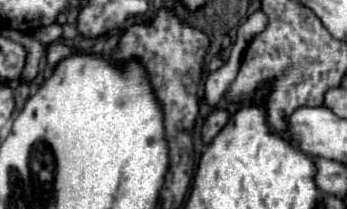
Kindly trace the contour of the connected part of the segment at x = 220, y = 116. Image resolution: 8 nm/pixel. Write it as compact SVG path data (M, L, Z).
M216 109L214 113L210 113L202 127L202 143L208 145L224 129L224 123L228 123L228 113L224 109Z

